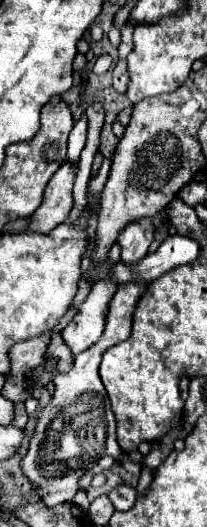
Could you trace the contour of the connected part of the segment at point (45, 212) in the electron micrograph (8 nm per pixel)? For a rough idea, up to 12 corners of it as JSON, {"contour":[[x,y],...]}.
{"contour":[[65,162],[45,188],[29,230],[51,232],[73,208],[79,162]]}

